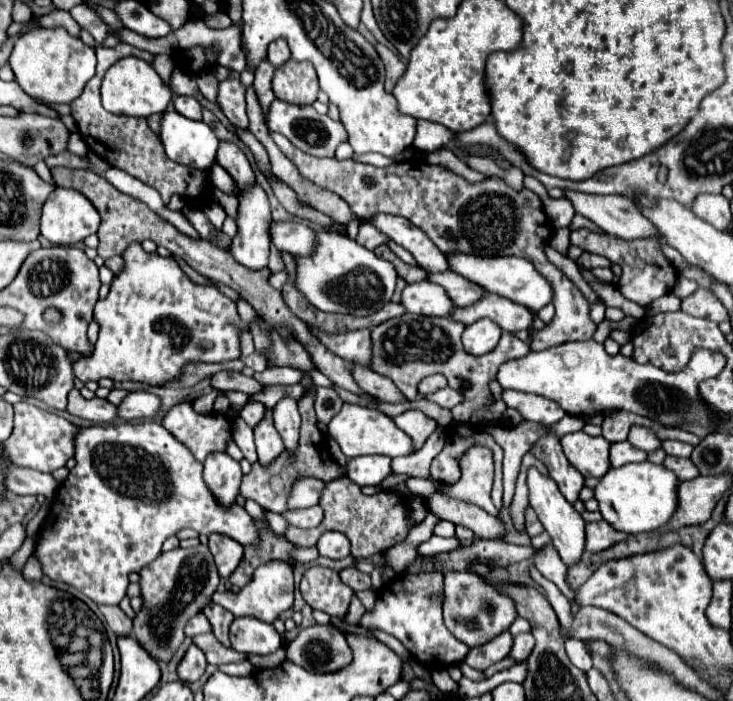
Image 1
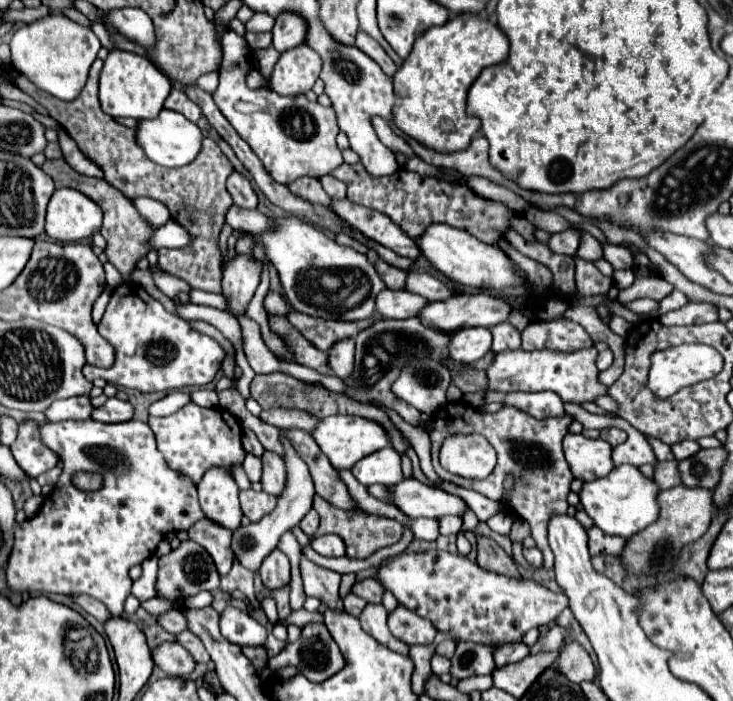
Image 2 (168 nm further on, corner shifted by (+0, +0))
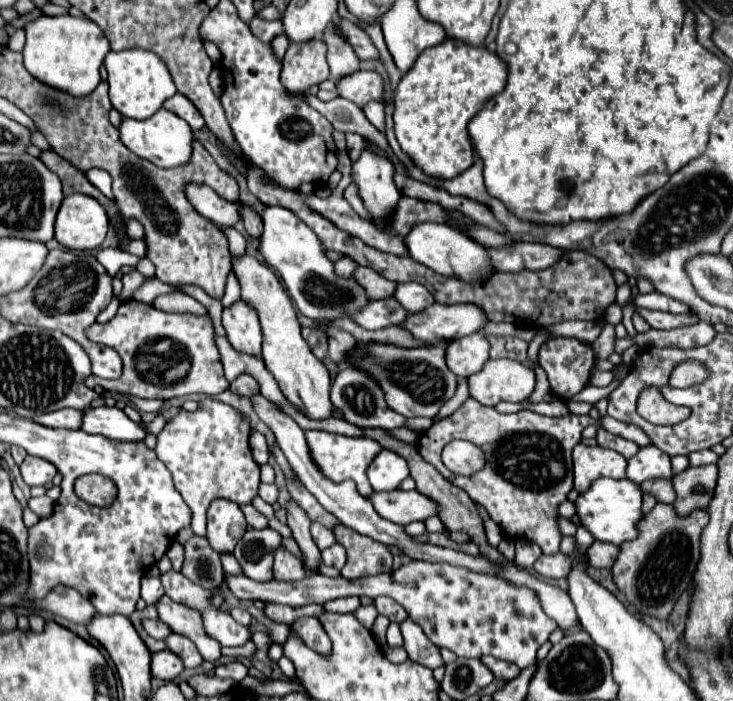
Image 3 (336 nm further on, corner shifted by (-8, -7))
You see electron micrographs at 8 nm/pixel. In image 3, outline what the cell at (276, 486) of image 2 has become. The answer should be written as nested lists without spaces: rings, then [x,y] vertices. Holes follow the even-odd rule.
[[[288,500],[286,516],[288,516],[288,526],[294,532],[294,540],[298,542],[302,554],[306,554],[306,562],[310,562],[310,566],[314,566],[314,570],[318,570],[320,550],[318,550],[318,546],[314,544],[314,540],[310,536],[310,518],[308,518],[308,514],[302,510],[302,506],[298,506],[298,502]]]

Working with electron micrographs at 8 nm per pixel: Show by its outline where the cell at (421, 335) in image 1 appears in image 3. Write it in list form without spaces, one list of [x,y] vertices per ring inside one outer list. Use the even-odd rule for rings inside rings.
[[[344,366],[340,370],[340,374],[332,384],[330,396],[332,396],[332,404],[338,410],[342,410],[344,418],[354,426],[360,428],[404,428],[406,426],[406,418],[386,406],[384,390],[380,388],[380,384],[370,374],[366,374],[356,366]]]

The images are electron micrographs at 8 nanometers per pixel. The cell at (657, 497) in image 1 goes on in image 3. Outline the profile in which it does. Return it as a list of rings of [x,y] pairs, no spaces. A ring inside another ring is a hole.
[[[598,478],[592,486],[582,492],[576,500],[576,510],[580,516],[582,526],[586,526],[596,540],[610,542],[620,546],[622,542],[634,540],[638,536],[638,524],[642,520],[642,488],[628,480],[614,480],[614,478]]]

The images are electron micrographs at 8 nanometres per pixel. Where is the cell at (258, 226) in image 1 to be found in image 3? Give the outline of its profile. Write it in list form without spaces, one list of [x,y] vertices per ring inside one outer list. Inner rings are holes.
[[[240,298],[230,308],[224,308],[224,312],[222,312],[222,326],[226,328],[228,342],[238,352],[256,354],[256,356],[260,354],[262,330],[260,330],[258,314],[246,300]]]

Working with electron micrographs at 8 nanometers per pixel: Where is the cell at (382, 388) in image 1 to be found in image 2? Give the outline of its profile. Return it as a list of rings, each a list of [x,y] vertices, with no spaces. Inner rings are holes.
[[[340,339],[328,353],[328,365],[332,373],[340,379],[346,379],[352,373],[354,365],[354,339]]]

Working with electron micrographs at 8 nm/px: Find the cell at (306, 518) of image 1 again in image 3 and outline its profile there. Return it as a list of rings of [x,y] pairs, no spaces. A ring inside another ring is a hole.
[[[312,522],[310,532],[312,532],[312,538],[314,538],[314,542],[316,542],[316,546],[318,546],[320,550],[324,550],[324,548],[336,544],[334,534],[332,534],[328,528],[324,528],[322,524],[318,524],[318,522]]]

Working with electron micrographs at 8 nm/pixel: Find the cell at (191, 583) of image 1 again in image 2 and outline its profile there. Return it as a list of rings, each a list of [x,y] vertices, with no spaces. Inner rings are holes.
[[[182,541],[178,549],[170,551],[168,555],[160,557],[160,565],[158,565],[158,583],[156,583],[156,589],[158,589],[158,595],[162,597],[192,597],[200,591],[212,591],[212,589],[218,589],[220,585],[220,575],[214,567],[214,561],[210,559],[208,551],[194,543],[194,541]],[[188,555],[190,555],[190,565],[188,565]],[[190,567],[190,569],[188,569]]]

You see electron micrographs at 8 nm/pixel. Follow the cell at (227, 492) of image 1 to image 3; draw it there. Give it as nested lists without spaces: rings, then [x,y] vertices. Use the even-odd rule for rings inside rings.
[[[226,498],[212,500],[208,508],[208,542],[216,552],[232,552],[248,524],[240,506]]]

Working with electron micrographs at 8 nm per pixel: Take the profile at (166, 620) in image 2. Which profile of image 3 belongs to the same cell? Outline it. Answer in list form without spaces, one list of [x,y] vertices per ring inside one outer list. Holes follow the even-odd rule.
[[[144,620],[142,622],[144,624],[144,630],[152,636],[152,638],[156,638],[156,640],[164,640],[164,638],[168,638],[172,632],[170,632],[170,626],[166,626],[164,622],[160,622],[160,620]]]

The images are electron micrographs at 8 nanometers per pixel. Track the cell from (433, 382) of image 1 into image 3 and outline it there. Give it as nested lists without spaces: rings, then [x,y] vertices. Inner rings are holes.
[[[372,342],[358,344],[350,352],[350,364],[378,378],[378,384],[386,394],[386,402],[394,412],[406,418],[414,418],[416,414],[426,418],[436,418],[442,404],[454,396],[458,380],[456,374],[450,372],[446,366],[444,348],[446,348],[444,344],[420,346],[420,348],[398,348],[390,344],[372,344]]]

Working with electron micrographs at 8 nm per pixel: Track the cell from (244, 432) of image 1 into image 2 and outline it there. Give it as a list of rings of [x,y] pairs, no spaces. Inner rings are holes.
[[[248,453],[246,459],[244,459],[244,471],[246,471],[250,483],[258,483],[260,475],[262,475],[262,461],[258,457],[254,457],[254,455]]]

